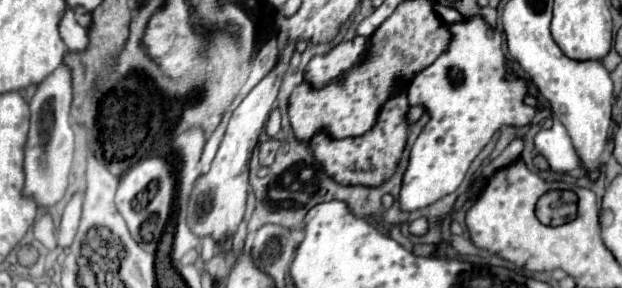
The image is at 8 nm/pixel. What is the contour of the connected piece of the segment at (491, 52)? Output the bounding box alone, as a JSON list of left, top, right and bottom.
[398,16,536,212]

